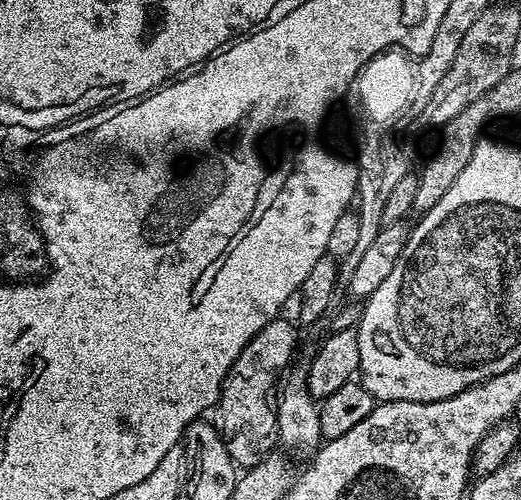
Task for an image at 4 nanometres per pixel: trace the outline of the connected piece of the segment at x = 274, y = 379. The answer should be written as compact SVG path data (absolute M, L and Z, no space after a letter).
M284 319L271 320L262 326L262 330L258 330L258 334L254 334L254 338L250 338L250 342L246 342L242 354L238 354L234 366L230 366L222 382L220 399L216 401L214 423L220 429L220 437L224 439L230 458L240 470L247 470L262 462L278 444L278 389L296 352L296 328Z

